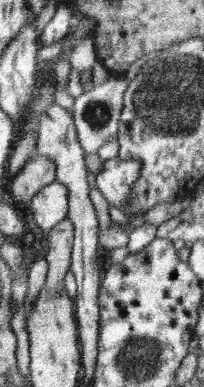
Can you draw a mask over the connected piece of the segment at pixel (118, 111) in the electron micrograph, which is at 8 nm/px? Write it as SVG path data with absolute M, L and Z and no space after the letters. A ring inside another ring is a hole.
M71 68L68 77L69 82L66 88L74 97L74 104L70 109L76 124L76 132L78 132L78 142L85 153L94 154L104 143L117 137L124 104L124 91L128 83L125 78L118 79L118 76L110 74L106 82L84 93L81 71Z

